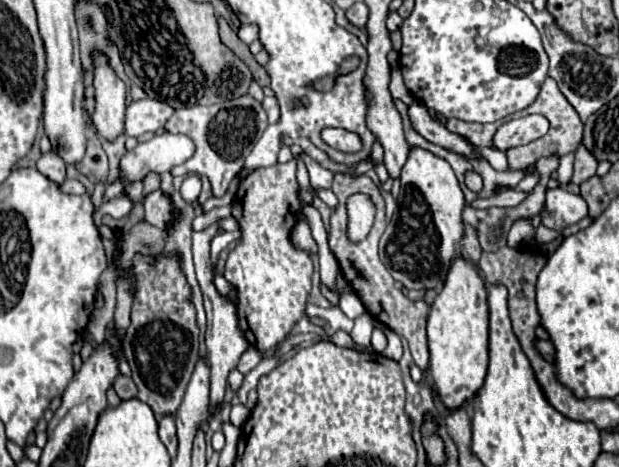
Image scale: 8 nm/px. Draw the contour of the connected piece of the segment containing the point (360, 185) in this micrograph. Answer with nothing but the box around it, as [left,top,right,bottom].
[329,174,429,370]

